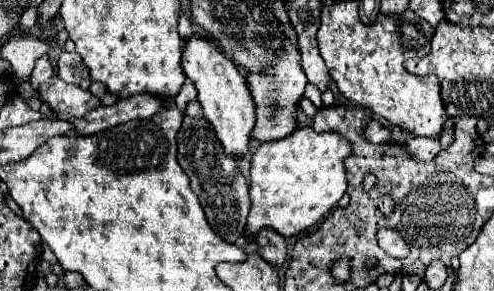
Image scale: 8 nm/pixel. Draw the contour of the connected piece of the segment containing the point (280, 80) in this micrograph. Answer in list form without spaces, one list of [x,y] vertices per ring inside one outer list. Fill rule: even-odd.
[[[283,39],[283,59],[275,61],[271,69],[263,69],[261,73],[247,71],[247,87],[251,91],[253,103],[255,103],[255,127],[251,131],[251,139],[259,143],[267,141],[279,141],[283,137],[289,137],[297,129],[297,107],[305,93],[305,73],[301,69],[301,57],[297,45],[289,43],[289,39]]]

